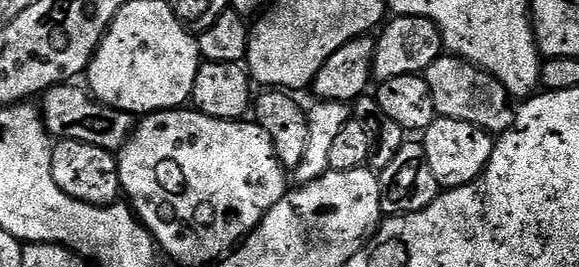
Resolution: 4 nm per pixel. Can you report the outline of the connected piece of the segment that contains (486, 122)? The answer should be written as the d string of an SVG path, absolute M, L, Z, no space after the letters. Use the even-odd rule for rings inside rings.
M444 55L427 68L429 91L433 91L436 114L449 119L461 119L461 123L473 123L485 132L498 135L504 133L515 121L516 110L511 109L513 98L493 74L479 69L463 57Z

